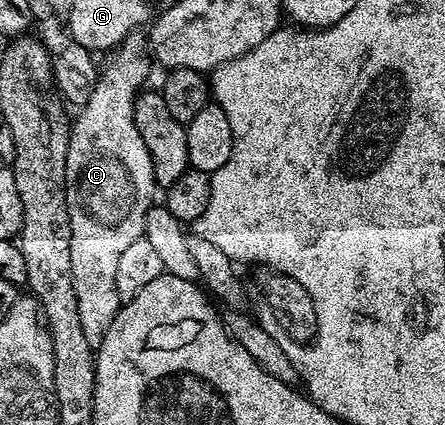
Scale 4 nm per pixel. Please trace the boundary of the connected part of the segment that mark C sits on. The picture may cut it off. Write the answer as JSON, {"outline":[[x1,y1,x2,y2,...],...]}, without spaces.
{"outline":[[131,33,126,36,116,47,113,48,112,56,105,64,101,64,98,72,98,80,94,82,92,93,88,97,86,104,77,112,78,115,68,127,68,153,66,154,66,204,68,205,68,221,70,222,70,252,72,253,72,285,76,295,76,309,80,315,80,326,84,329,84,337,88,337,88,341,92,345,98,344,104,337,104,333,108,329,108,325,112,325,112,321,116,317,120,306,120,300,116,293,116,264,120,261,120,253,124,253,124,249,128,249,128,245,132,245,132,241,143,238,145,229,145,215,155,202,154,191,156,192,156,184,154,182,154,174,152,173,152,159,148,157,148,149,144,149,144,139,140,137,140,129,136,129,134,124,134,101,138,98,143,90,146,78,150,75,150,67,152,68,152,59,148,54,148,43,145,38,141,39,141,34]]}

